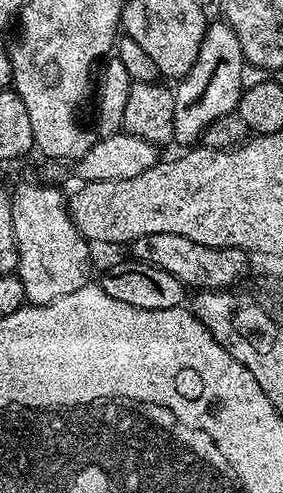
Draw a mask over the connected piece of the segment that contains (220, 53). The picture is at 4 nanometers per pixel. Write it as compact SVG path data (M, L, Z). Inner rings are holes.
M223 20L216 21L210 21L206 25L196 64L192 66L191 72L178 81L174 89L173 139L177 144L183 144L182 146L196 143L206 127L210 126L219 116L234 113L244 90L242 72L245 61L238 37Z

